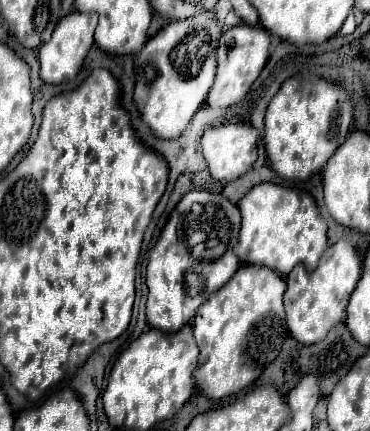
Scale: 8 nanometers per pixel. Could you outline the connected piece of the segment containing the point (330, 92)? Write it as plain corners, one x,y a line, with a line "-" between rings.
286,79
266,111
264,147
268,163
280,177
308,179
312,173
318,173
344,143
350,125
352,101
340,85
328,83
326,79

